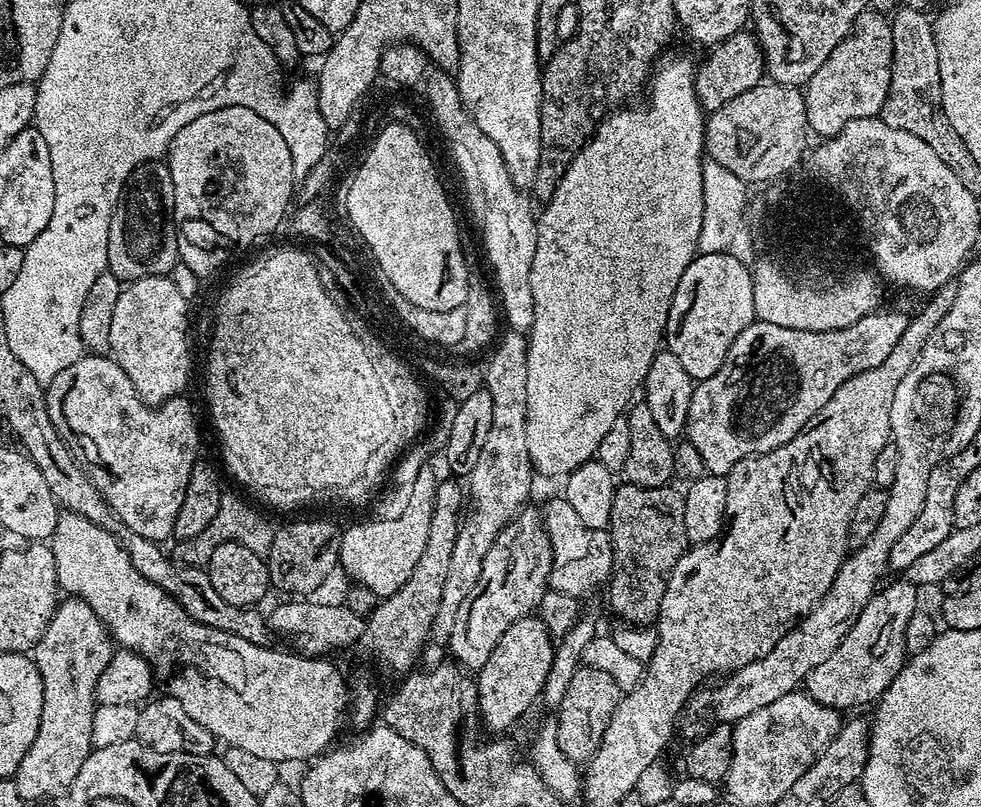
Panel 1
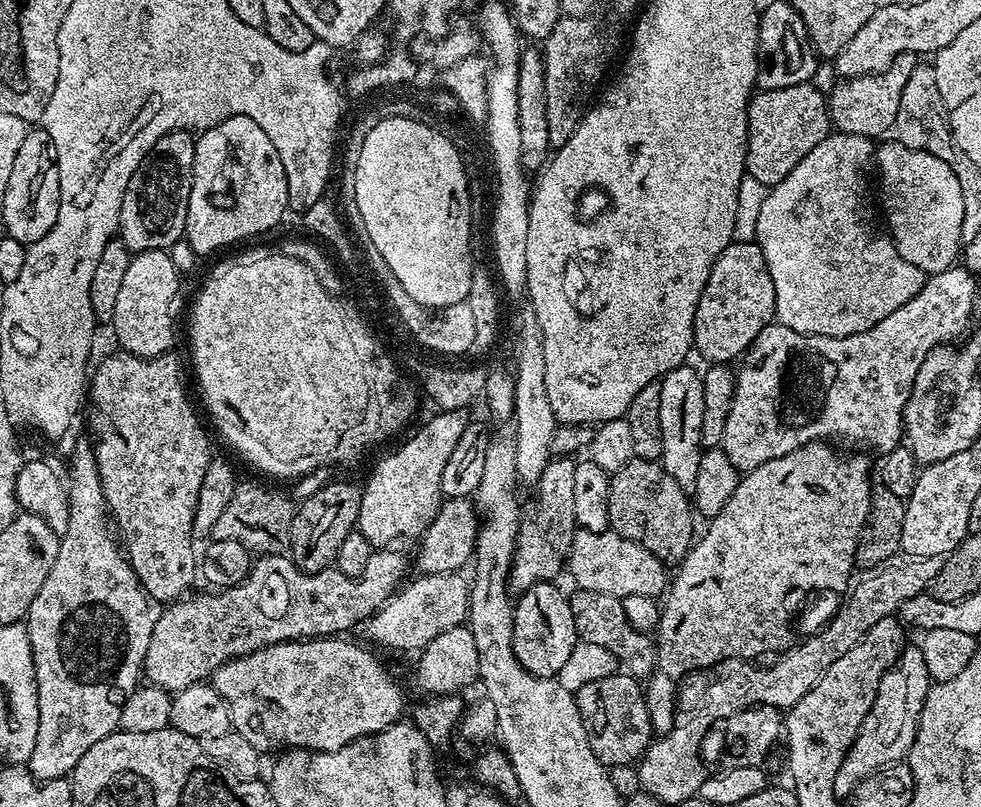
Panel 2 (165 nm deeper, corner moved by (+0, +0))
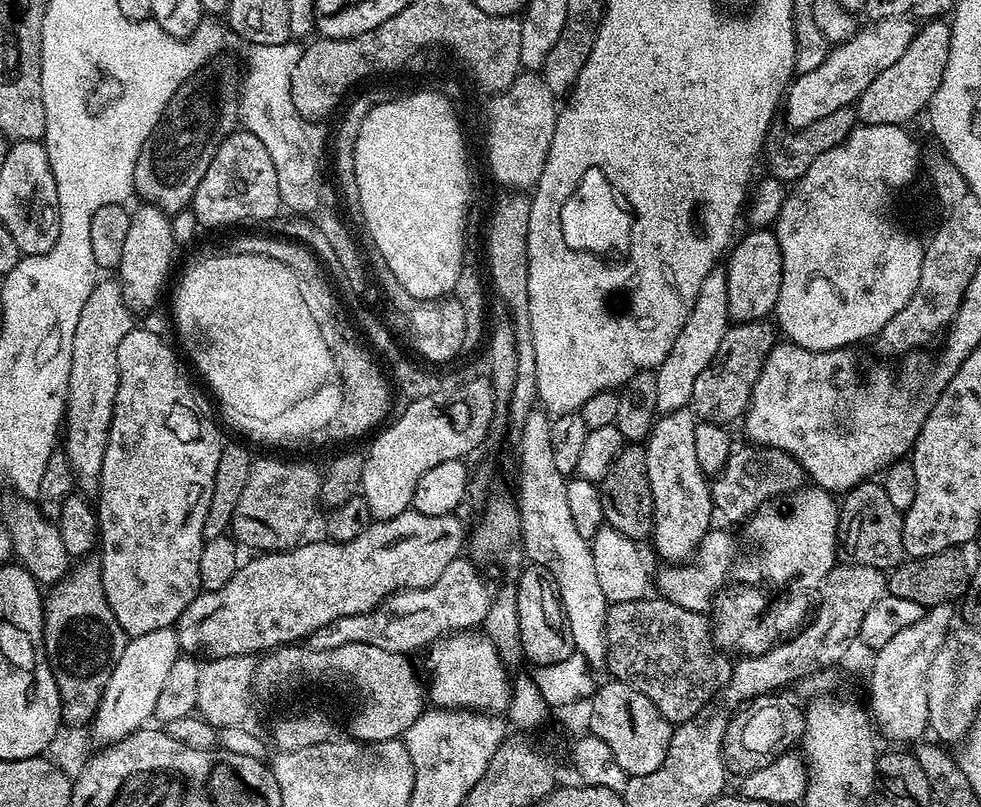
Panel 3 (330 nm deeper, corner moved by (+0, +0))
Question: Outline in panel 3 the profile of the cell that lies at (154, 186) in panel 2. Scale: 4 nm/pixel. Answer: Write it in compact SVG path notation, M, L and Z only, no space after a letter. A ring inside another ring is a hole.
M225 54L217 55L189 76L188 80L178 86L174 98L160 115L160 121L154 126L150 138L146 138L142 150L138 154L138 162L134 166L132 186L135 195L141 196L145 205L157 208L166 213L181 212L191 205L194 190L198 190L198 182L202 182L202 174L206 174L206 166L210 166L210 158L214 158L216 146L237 131L240 119L240 81L242 68Z

